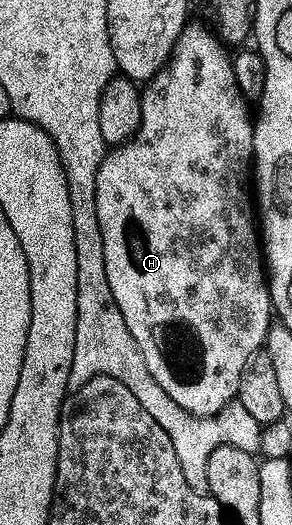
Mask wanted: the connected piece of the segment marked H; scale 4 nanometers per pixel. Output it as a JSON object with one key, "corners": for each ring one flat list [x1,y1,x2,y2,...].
{"corners":[[189,21,184,24,182,33,178,37,178,41,174,45,172,55,168,59,168,64,162,68,159,73,148,80,146,86,143,88,140,96,140,104,142,105,142,117,140,118,140,127,136,134,126,143,122,143,111,148,112,151,108,156,99,160,99,167,95,172,96,185,97,185,97,217,101,225,101,233,104,238,105,247,105,264,108,266,108,284,114,293,114,301,118,305,118,309,122,313,122,317,126,321,126,325,130,329,130,333,134,337,134,341,138,345,138,349,142,353,142,357,148,366,148,372,154,377,154,381,158,381,158,385,162,385,162,389,166,389,166,393,178,405,182,405,182,409,186,409,192,415,199,415,201,417,215,417,221,411,227,408,228,404,237,398,240,389,240,378,245,373,246,368,249,366,248,358,255,353,256,350,265,346,268,338,268,328,273,326,274,323,274,308,272,306,271,293,269,291,269,280,266,278,266,264,262,258,262,239,258,234,258,215,254,210,254,195,250,190,250,176,253,174,253,150,252,150,252,133,253,133,253,116,249,113,248,116,248,103,244,100,244,95,240,92,240,87,236,84,236,71,232,68,232,59,227,55,225,44,217,39,215,34,203,22,195,23]]}

